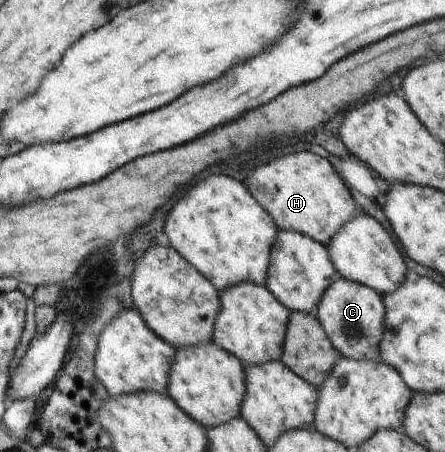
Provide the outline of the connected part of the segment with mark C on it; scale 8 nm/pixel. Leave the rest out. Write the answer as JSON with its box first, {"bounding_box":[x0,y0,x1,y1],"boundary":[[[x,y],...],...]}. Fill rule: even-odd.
{"bounding_box":[315,275,386,362],"boundary":[[[338,275],[325,290],[315,316],[339,356],[371,362],[381,359],[380,341],[383,324],[386,320],[386,309],[381,295],[374,289]]]}

